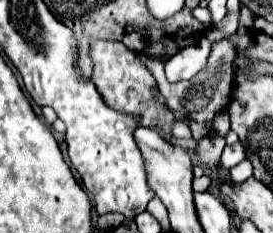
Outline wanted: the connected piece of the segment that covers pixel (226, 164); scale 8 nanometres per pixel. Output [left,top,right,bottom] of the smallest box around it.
[221,142,245,172]

